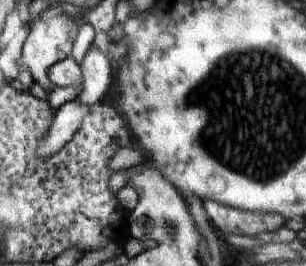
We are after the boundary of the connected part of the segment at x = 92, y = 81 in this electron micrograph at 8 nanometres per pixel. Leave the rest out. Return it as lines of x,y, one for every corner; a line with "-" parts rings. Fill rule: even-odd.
92,44
80,64
83,75
83,89
76,96
80,105
90,106
94,103
104,101
104,94
112,88
112,68
110,68
109,57
105,56

